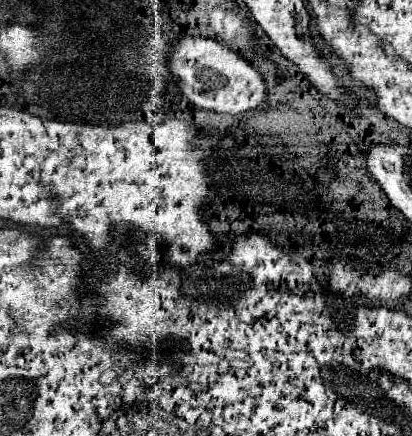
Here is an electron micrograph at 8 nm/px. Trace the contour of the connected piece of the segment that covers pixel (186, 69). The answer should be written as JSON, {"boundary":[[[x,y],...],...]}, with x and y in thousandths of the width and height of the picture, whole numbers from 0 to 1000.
{"boundary":[[[444,85],[420,108],[410,158],[430,181],[444,218],[488,250],[546,264],[580,264],[624,250],[648,227],[648,195],[624,158],[614,158],[575,117],[493,85]]]}

